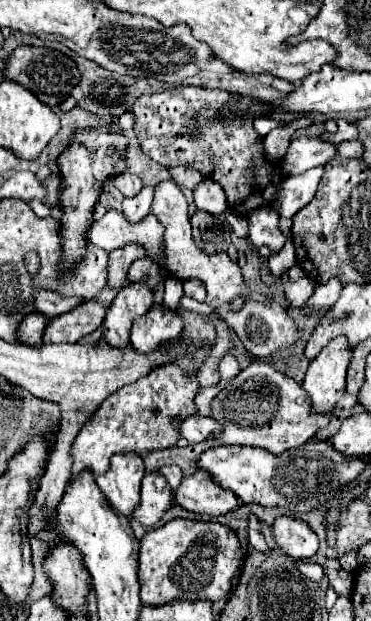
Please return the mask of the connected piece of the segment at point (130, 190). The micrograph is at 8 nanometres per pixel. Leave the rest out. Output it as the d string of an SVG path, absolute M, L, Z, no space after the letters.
M119 174L117 180L113 180L113 184L128 198L136 196L141 190L141 178L135 174Z

